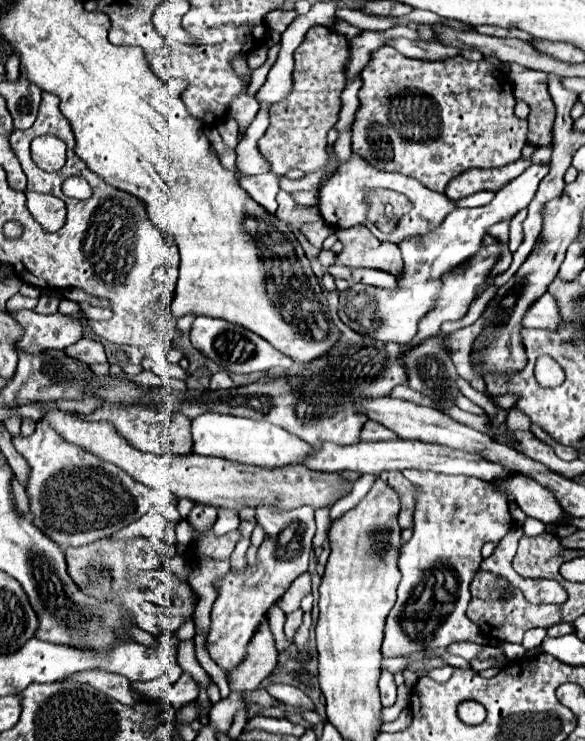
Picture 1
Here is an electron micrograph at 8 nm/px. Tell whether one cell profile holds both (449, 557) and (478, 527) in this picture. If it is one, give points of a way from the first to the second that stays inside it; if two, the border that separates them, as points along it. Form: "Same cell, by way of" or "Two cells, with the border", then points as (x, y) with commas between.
Same cell, by way of (465, 546)

